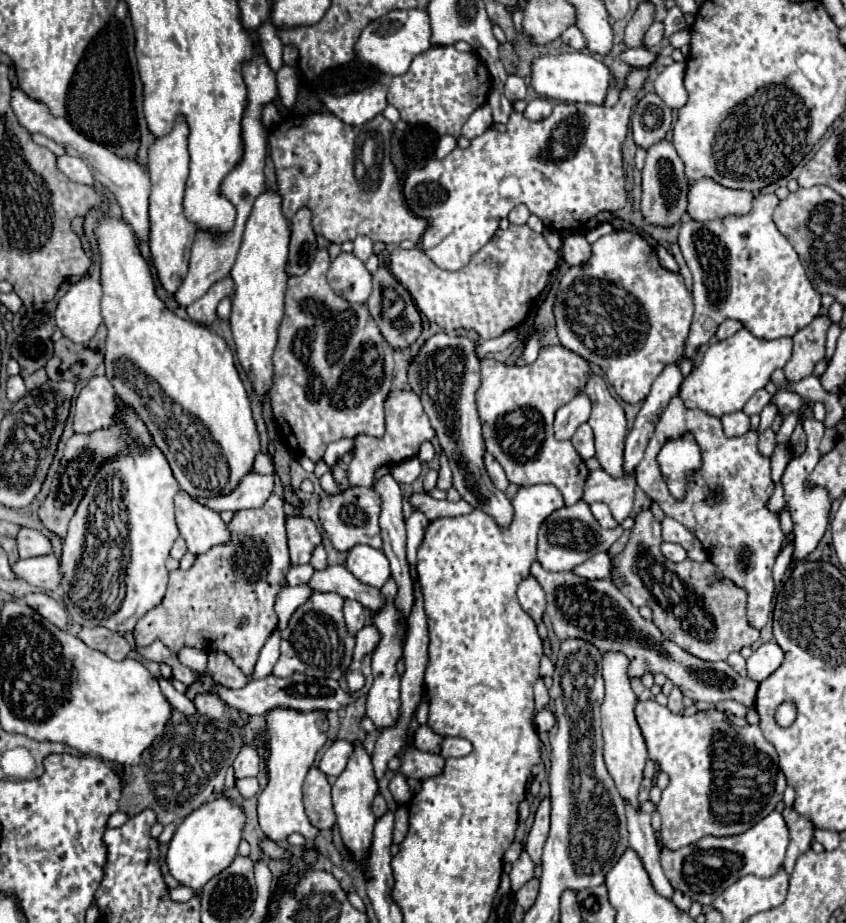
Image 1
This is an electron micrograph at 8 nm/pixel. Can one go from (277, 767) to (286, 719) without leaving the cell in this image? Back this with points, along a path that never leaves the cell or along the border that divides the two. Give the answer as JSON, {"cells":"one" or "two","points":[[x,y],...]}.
{"cells":"one","points":[[290,743]]}

